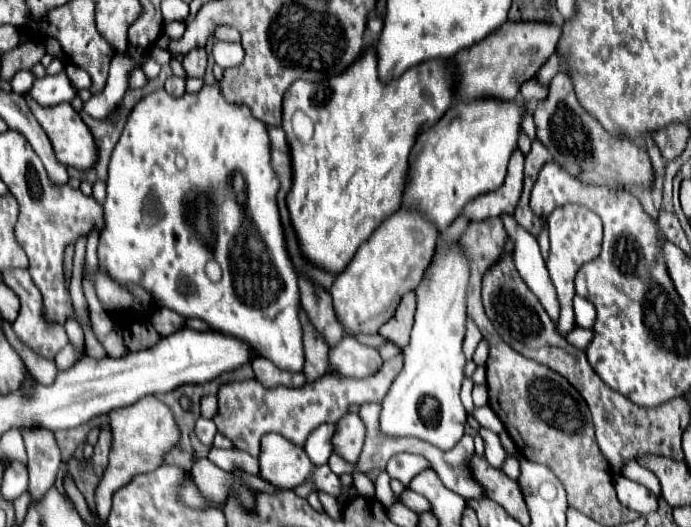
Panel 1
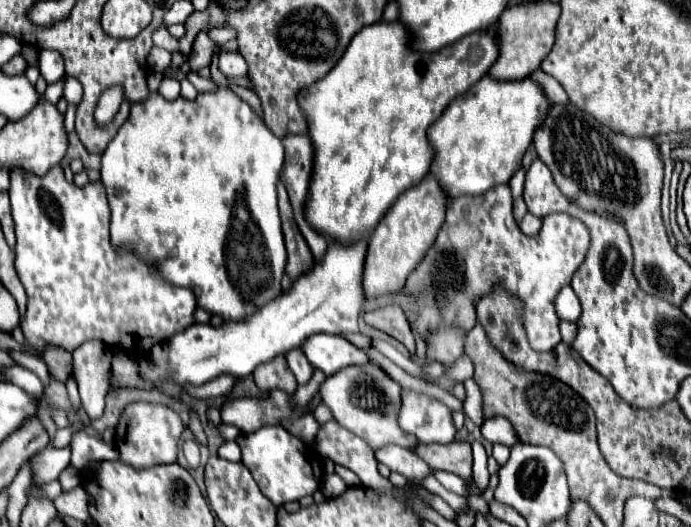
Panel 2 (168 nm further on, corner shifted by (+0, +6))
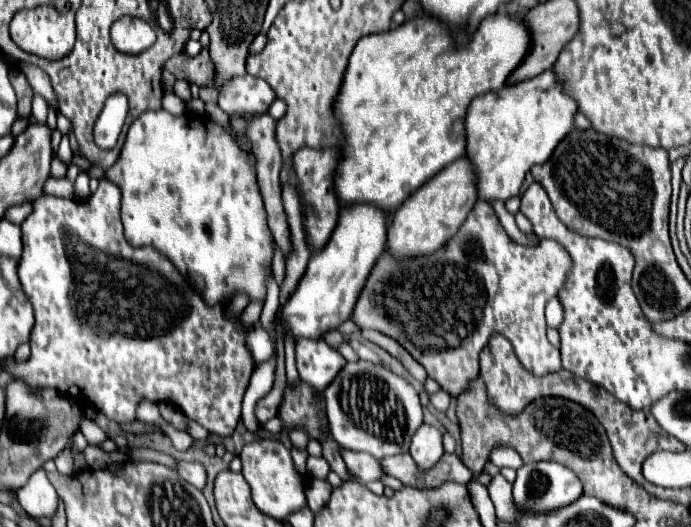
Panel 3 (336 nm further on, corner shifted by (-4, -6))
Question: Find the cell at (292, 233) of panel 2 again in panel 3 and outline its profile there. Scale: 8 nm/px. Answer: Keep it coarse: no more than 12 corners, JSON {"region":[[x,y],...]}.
{"region":[[269,114],[229,116],[257,152],[269,228],[289,256],[291,232],[281,198],[281,152]]}

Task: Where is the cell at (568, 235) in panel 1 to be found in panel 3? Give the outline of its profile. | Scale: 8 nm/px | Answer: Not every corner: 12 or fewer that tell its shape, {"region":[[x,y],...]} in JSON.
{"region":[[477,200],[437,252],[383,252],[353,320],[455,396],[495,332],[561,370],[545,304],[573,260]]}

